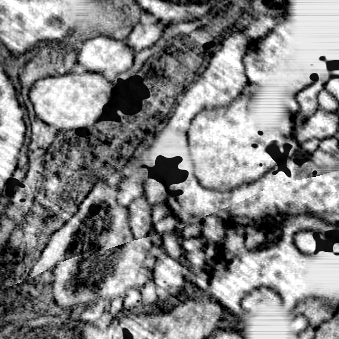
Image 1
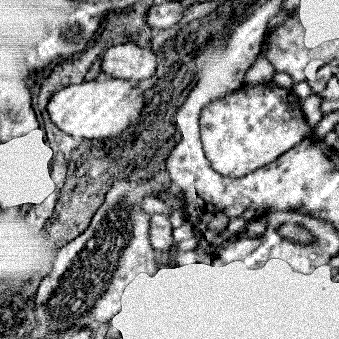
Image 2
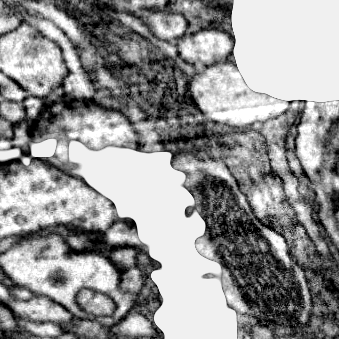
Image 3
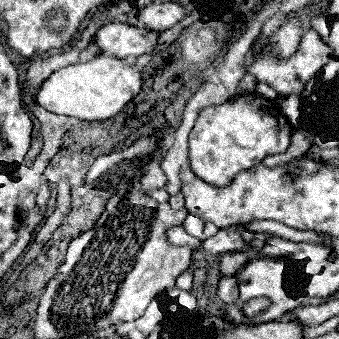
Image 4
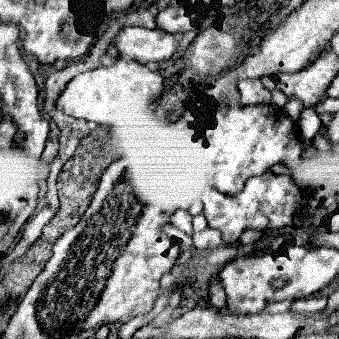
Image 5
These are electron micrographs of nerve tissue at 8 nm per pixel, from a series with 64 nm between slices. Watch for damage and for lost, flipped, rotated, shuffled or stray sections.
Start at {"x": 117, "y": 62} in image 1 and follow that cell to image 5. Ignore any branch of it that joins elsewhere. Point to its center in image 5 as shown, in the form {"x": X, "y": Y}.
{"x": 147, "y": 46}

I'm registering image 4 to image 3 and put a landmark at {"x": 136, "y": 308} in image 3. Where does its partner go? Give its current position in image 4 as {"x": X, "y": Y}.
{"x": 217, "y": 313}

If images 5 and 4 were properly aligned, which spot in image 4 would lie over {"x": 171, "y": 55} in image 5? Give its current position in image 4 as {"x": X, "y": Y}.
{"x": 156, "y": 50}

